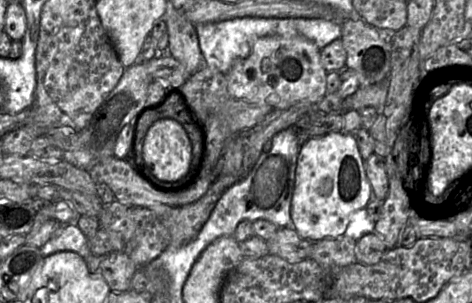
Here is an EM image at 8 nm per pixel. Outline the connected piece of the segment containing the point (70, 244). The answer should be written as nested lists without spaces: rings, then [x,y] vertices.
[[[76,223],[62,225],[60,230],[41,248],[43,257],[59,251],[73,251],[83,258],[92,256],[89,239]]]

